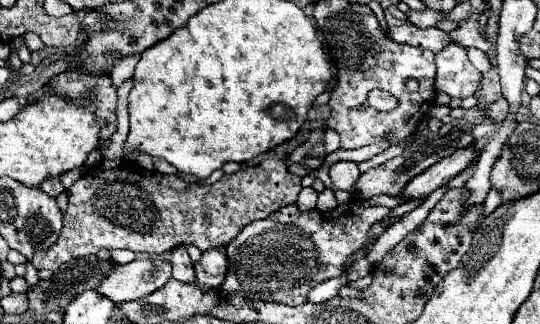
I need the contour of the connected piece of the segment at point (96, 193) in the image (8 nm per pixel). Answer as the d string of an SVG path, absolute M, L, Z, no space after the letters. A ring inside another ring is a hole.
M103 159L87 175L73 183L69 189L67 211L63 213L63 229L55 245L45 251L37 251L31 259L35 269L59 269L63 263L97 253L99 249L129 249L135 253L163 255L175 245L195 245L201 251L211 247L225 247L237 233L253 219L265 219L277 209L297 201L301 191L301 177L293 175L281 159L267 159L259 165L245 167L233 175L223 175L213 185L187 183L175 175L163 175L157 171L145 171L135 161L127 159Z

